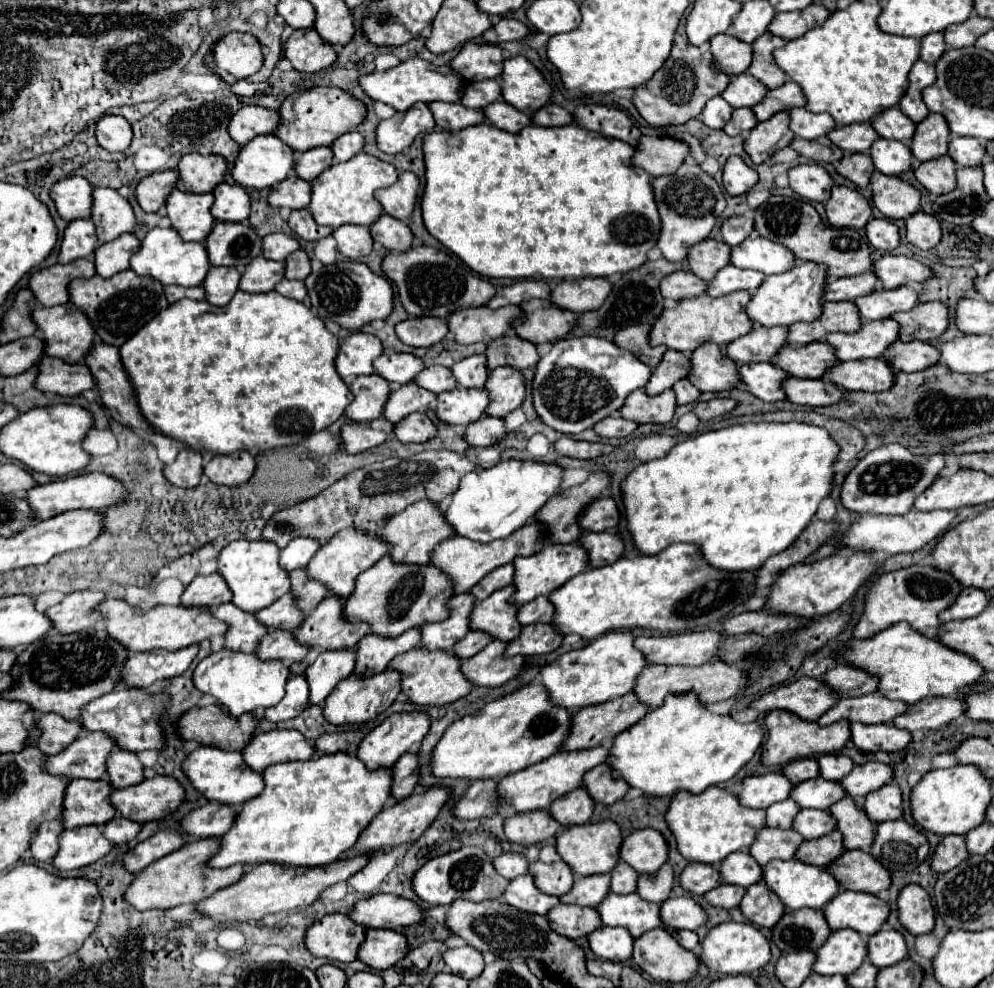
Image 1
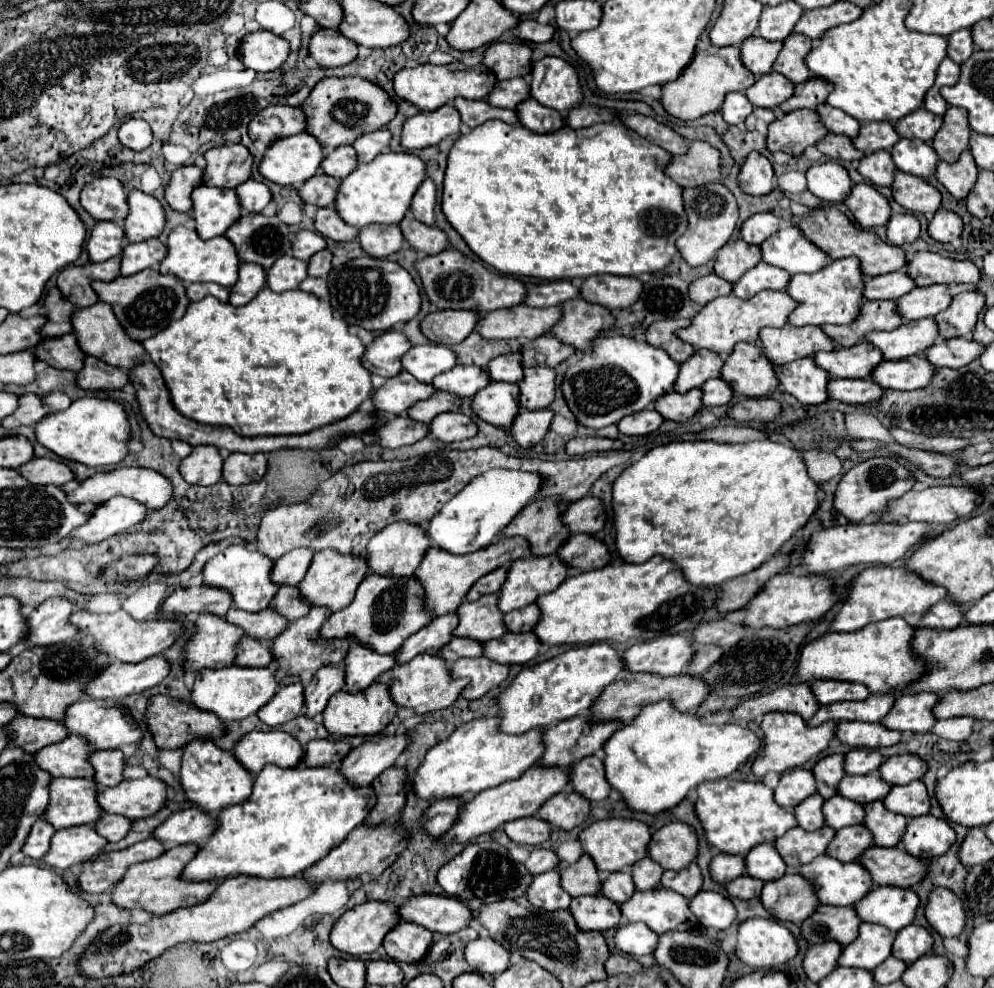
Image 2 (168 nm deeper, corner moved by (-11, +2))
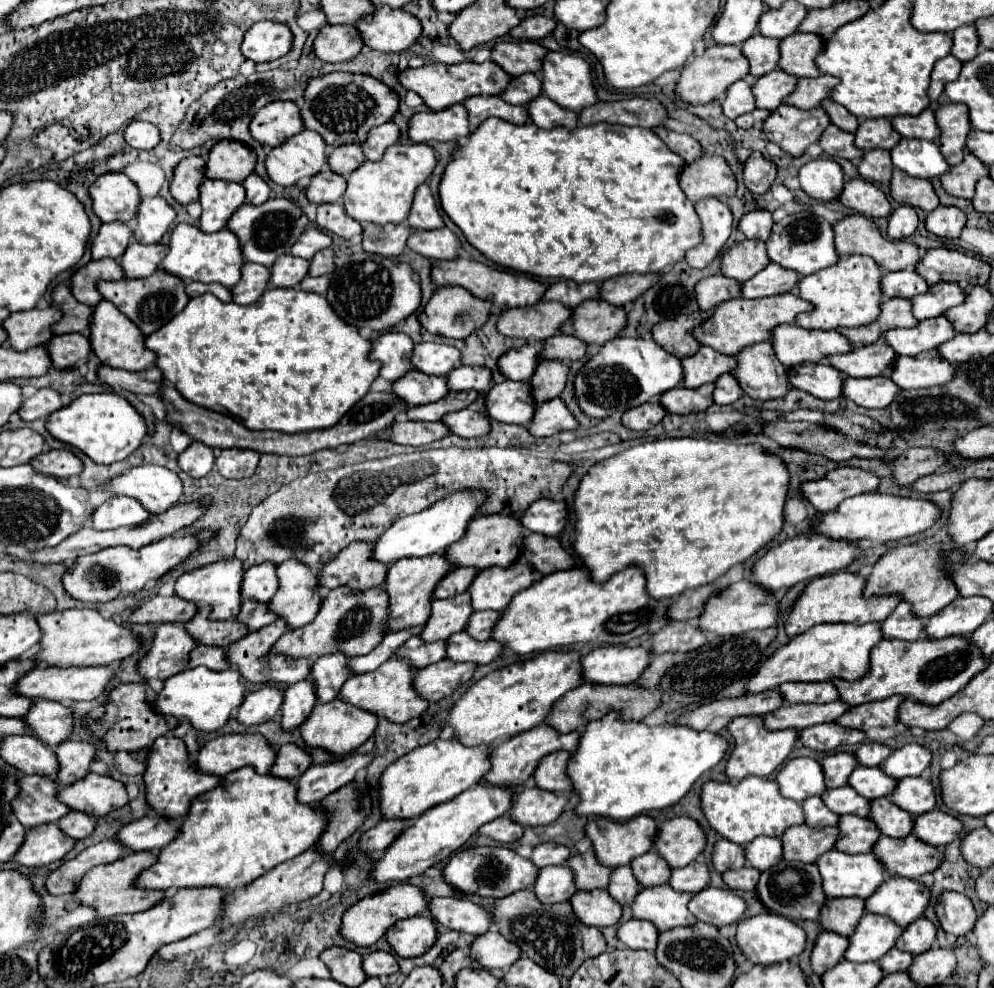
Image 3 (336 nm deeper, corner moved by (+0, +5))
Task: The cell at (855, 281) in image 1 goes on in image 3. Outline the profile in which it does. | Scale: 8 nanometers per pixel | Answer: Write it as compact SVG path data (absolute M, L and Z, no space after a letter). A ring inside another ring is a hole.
M904 269L904 271L896 271L896 273L886 273L882 277L882 289L884 289L886 299L892 299L892 297L912 299L912 297L928 291L930 287L924 281L924 277L920 277L914 269Z

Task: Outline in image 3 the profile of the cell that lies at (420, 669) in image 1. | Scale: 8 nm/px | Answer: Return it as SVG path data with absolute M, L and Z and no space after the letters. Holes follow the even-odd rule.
M390 659L388 663L380 665L380 669L372 671L372 673L362 673L362 675L350 677L342 685L338 697L342 701L358 707L358 709L376 713L376 715L380 715L380 717L384 717L392 723L404 723L412 717L418 717L428 707L428 701L420 699L416 695L416 691L412 689L412 669L410 669L410 665L404 663L404 661L398 661L398 659Z

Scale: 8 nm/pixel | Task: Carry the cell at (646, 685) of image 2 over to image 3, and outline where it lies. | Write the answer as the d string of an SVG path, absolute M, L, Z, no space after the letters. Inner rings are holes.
M580 683L576 689L568 691L548 713L546 723L552 725L560 733L572 733L576 729L582 729L590 721L596 721L604 717L610 711L618 711L622 721L642 721L648 713L652 713L660 705L660 691L646 691L640 687L630 687L630 685L594 685L594 683Z

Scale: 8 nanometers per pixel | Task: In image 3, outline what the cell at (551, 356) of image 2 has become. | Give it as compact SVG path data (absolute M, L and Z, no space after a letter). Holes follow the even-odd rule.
M556 335L546 339L546 347L542 359L558 359L558 361L578 361L586 357L588 345L572 335Z

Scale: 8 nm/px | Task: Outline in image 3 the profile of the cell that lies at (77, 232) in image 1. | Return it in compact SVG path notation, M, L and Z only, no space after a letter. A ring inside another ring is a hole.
M104 223L92 241L92 259L120 259L132 241L132 229L126 223Z

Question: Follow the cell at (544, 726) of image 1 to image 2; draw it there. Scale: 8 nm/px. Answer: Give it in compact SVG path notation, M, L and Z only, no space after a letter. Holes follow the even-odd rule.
M481 716L461 724L447 740L435 744L417 770L417 796L425 800L443 796L473 796L481 790L519 778L541 760L545 752L543 728L535 728L535 732L525 732L523 736L507 736L507 732L495 732L495 726L499 726L499 716Z

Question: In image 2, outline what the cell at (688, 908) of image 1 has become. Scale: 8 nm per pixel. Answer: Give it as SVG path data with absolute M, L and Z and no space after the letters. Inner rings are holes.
M699 892L689 900L691 912L697 916L699 924L713 930L725 930L735 920L733 902L719 892Z

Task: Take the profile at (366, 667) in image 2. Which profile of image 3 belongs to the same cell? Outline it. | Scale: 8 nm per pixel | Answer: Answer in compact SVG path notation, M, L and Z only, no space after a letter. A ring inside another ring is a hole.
M344 653L324 655L312 663L308 679L314 683L318 703L328 703L338 697L340 687L350 677L346 663L348 657L344 657Z

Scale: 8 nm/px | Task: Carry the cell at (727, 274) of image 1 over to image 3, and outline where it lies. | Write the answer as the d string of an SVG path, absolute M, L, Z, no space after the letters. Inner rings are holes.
M770 263L766 269L756 273L752 279L742 283L742 295L748 299L782 295L782 293L794 291L798 281L800 281L800 273L784 269L782 265Z

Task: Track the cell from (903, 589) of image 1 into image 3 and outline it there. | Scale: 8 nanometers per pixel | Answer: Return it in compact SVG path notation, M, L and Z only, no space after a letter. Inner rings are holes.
M838 571L838 573L830 573L830 575L824 575L824 577L812 579L804 587L804 591L800 593L800 599L796 599L790 615L784 621L786 635L788 637L800 635L800 633L808 631L810 627L814 627L818 623L864 625L864 623L872 623L872 621L882 621L900 603L900 597L896 597L896 595L864 599L862 589L864 589L864 579L854 575L854 573L848 573L848 571Z

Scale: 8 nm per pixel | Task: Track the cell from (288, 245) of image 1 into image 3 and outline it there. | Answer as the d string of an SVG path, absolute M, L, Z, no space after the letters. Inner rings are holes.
M308 229L302 233L302 237L296 241L296 245L292 247L292 255L296 257L304 257L304 259L312 259L316 251L326 249L332 245L332 237L320 229Z

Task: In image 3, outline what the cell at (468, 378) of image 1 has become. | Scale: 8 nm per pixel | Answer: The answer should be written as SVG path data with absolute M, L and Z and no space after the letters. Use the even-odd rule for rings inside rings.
M542 341L534 345L524 345L520 349L510 349L498 359L498 367L510 381L528 381L536 371L542 349L544 349Z

